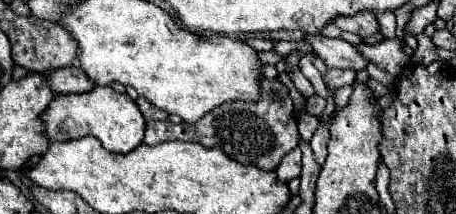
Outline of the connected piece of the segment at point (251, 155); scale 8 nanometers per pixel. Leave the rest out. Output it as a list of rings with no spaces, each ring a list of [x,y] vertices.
[[[263,79],[261,83],[261,101],[247,103],[247,101],[229,101],[213,111],[209,111],[205,117],[201,117],[197,123],[171,123],[171,121],[147,121],[145,131],[145,143],[157,145],[169,139],[181,139],[181,141],[195,141],[203,147],[221,147],[231,159],[255,165],[265,171],[277,169],[279,161],[297,147],[299,143],[299,131],[297,123],[291,121],[293,113],[293,101],[289,99],[289,89],[277,81],[277,79]]]

